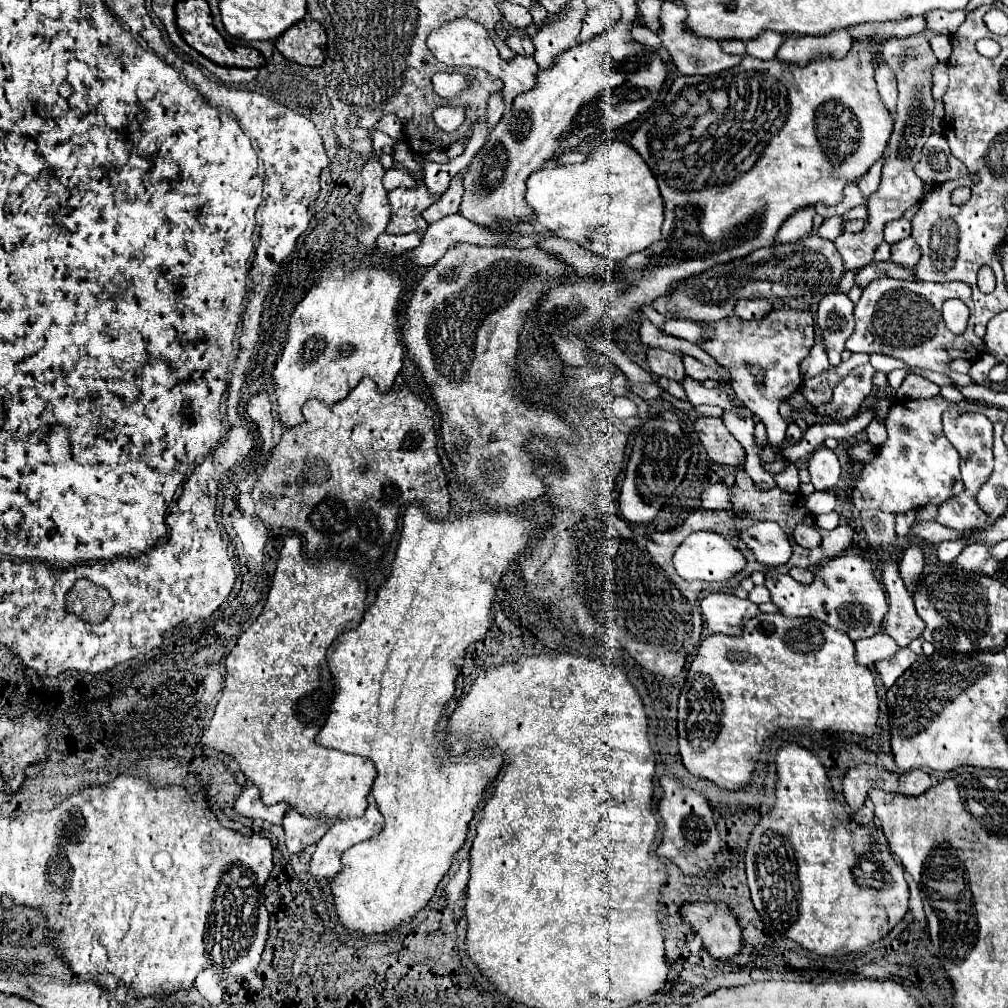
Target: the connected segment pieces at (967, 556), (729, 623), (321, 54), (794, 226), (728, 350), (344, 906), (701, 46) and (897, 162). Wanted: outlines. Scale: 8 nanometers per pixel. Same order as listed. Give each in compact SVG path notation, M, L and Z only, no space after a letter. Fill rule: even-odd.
M972 543L966 545L962 549L962 553L952 561L954 569L962 569L962 571L974 571L974 573L982 573L982 575L994 575L998 571L998 561L992 559L992 555L988 553L988 545L982 543Z
M710 593L700 601L702 617L712 633L742 635L746 621L758 613L758 605L728 593Z
M302 19L286 29L276 41L276 49L298 65L320 67L326 59L326 31L314 19Z
M800 209L800 213L792 213L788 221L778 229L778 241L782 243L794 243L802 237L808 237L812 233L812 217L814 209Z
M786 305L770 311L760 321L742 321L740 317L728 317L718 323L706 323L710 335L700 343L700 347L728 373L728 381L736 393L738 401L744 403L762 421L768 431L768 445L780 445L786 437L787 422L779 414L779 406L784 399L796 393L802 385L802 375L798 363L810 353L814 345L814 323L812 313L802 309L788 309ZM748 363L760 365L766 373L764 381L758 385L748 371Z
M410 505L406 515L404 515L404 523L402 523L402 533L400 533L400 545L396 551L396 559L392 563L392 575L386 581L386 585L378 591L376 601L372 603L372 607L364 613L364 619L360 623L358 629L354 631L346 631L335 639L332 645L327 650L327 662L330 671L334 673L334 703L330 709L330 719L326 719L326 725L322 727L322 731L318 733L316 741L322 747L328 749L336 749L342 753L354 753L354 755L362 755L368 757L376 763L378 775L374 779L374 787L372 787L372 797L384 817L384 829L380 831L380 835L356 843L352 845L344 857L342 857L342 869L340 873L332 879L330 883L330 891L334 897L334 909L336 915L340 917L340 923L344 925L346 933L356 933L360 937L366 935L386 935L392 933L394 927L408 923L416 913L420 913L424 909L424 905L432 899L440 879L446 875L446 871L450 869L452 861L454 861L454 853L460 851L460 847L464 845L466 837L468 837L468 829L470 829L470 821L474 819L476 807L482 799L484 789L488 787L488 783L492 783L500 771L500 763L496 761L494 755L500 753L476 753L474 757L470 755L462 755L462 757L448 757L448 753L442 749L440 739L438 739L438 731L436 725L440 721L440 713L444 711L446 701L454 695L454 681L460 673L462 667L462 659L464 653L468 649L468 645L472 645L474 641L482 639L486 635L486 631L490 629L490 609L492 609L492 599L494 599L494 591L496 585L500 583L500 577L504 575L504 569L508 567L510 561L514 561L518 555L524 553L524 549L530 545L532 541L532 531L534 531L536 523L520 517L520 515L512 515L506 511L486 511L486 513L476 513L476 515L468 515L462 521L454 521L454 523L438 523L434 519L430 519L426 513L420 513L420 509L416 505Z
M664 1L662 11L660 11L660 23L662 23L660 39L662 39L664 47L670 51L672 61L682 75L712 75L712 73L720 73L724 69L736 67L742 61L742 55L724 53L720 49L720 45L712 39L692 37L692 33L688 33L688 29L684 29L684 17L688 17L688 13L682 5L672 3L672 1Z
M920 33L906 39L886 39L882 43L882 57L894 71L898 79L898 107L896 107L896 123L894 133L888 141L888 149L884 153L884 167L882 167L882 181L876 193L868 197L868 217L866 225L860 233L842 233L834 245L844 259L844 271L862 269L864 265L872 263L876 247L884 241L884 225L890 219L902 217L914 203L922 199L924 183L920 177L914 175L914 163L920 159L920 151L928 137L932 135L932 103L934 97L930 93L932 87L932 67L938 63L930 49L930 41Z

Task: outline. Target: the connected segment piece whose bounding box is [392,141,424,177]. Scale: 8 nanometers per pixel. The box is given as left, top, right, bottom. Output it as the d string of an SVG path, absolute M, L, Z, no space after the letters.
M396 141L396 143L394 143L394 147L392 147L392 157L394 157L396 163L400 163L400 165L402 165L404 169L408 169L412 175L416 175L416 177L422 177L422 175L424 175L422 165L414 159L414 155L410 153L410 149L408 149L408 145L406 145L404 141Z

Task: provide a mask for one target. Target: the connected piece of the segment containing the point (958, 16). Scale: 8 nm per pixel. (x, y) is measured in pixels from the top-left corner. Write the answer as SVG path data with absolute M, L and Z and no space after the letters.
M932 9L924 15L926 27L932 33L942 33L942 35L952 35L956 29L964 23L966 11L942 11L942 9Z

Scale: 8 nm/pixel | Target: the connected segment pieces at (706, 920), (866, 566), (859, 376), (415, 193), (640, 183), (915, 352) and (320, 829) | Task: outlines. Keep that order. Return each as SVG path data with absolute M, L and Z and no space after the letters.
M686 903L686 905L682 905L680 915L702 937L704 949L714 959L726 961L726 959L732 959L734 955L740 953L742 933L740 933L740 927L738 927L738 921L736 921L734 913L724 903L718 903L718 905L716 903Z
M872 549L846 551L836 555L814 569L814 581L810 585L794 581L788 573L770 569L766 573L766 589L770 591L772 603L786 617L812 617L834 629L846 633L852 641L872 637L882 629L888 603L884 593L874 593L874 569L880 555Z
M870 363L854 367L846 375L846 379L834 387L834 397L820 407L810 407L810 411L816 415L822 415L822 417L830 417L834 421L854 417L860 411L866 395L872 391L874 373L876 371Z
M394 189L392 191L392 219L386 233L424 233L428 223L422 219L422 211L436 201L428 189Z
M616 141L608 145L600 145L588 157L588 161L580 165L560 165L560 167L544 167L532 173L526 181L526 203L534 209L534 217L546 229L556 233L558 237L570 239L580 247L606 255L612 259L626 259L628 255L648 249L652 243L660 241L662 221L664 221L664 203L660 197L658 183L644 163L644 159L626 143Z
M874 279L862 293L860 301L854 307L856 327L850 339L846 341L846 349L852 353L882 353L904 361L908 367L922 367L930 371L938 371L948 375L956 385L970 385L972 379L968 375L960 375L950 369L950 361L954 359L976 359L984 353L985 344L974 333L974 317L970 313L968 329L962 335L954 335L946 329L942 319L942 305L946 299L962 299L972 309L972 289L964 283L920 283L920 281L898 281L898 279Z
M290 809L284 815L282 821L284 833L286 833L286 847L290 853L300 853L308 845L314 845L322 839L322 835L328 829L326 819L314 819L314 817L302 817L298 811Z

